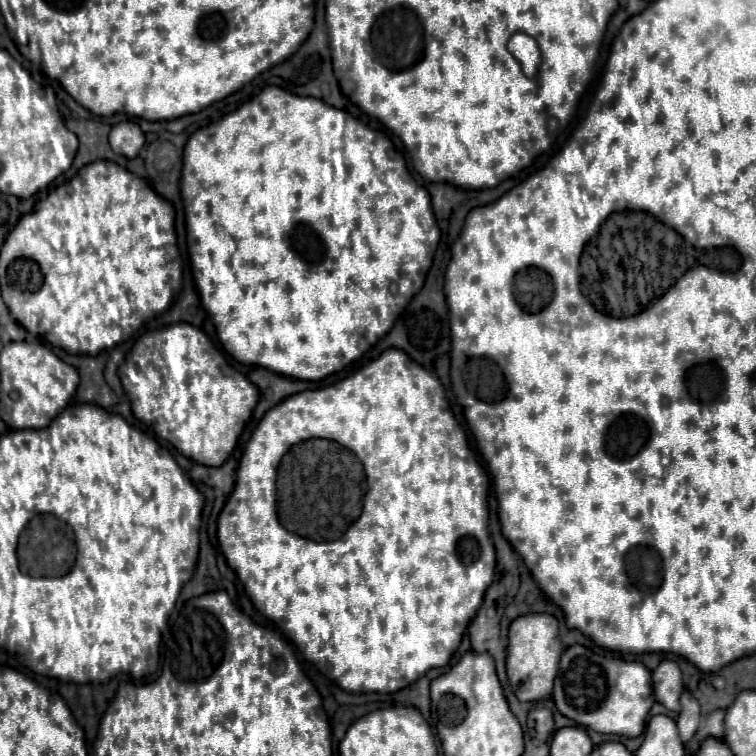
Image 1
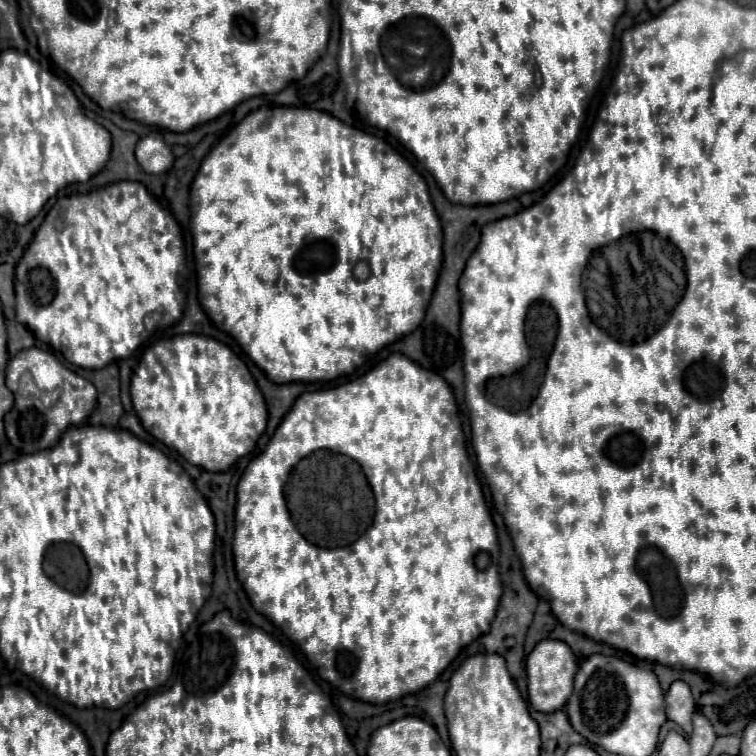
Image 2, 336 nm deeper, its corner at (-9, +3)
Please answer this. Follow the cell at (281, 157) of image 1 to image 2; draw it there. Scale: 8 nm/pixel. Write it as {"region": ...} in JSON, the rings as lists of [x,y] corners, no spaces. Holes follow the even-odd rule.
{"region":[[[263,106],[249,112],[245,120],[241,120],[224,135],[201,162],[201,168],[191,184],[189,200],[199,302],[217,328],[231,334],[273,382],[283,384],[335,380],[337,376],[349,374],[353,368],[361,366],[367,354],[375,354],[383,346],[403,338],[407,332],[413,332],[423,320],[443,260],[443,232],[425,180],[415,172],[415,168],[411,176],[411,170],[411,166],[381,138],[359,128],[351,128],[327,112],[295,106]],[[361,260],[371,268],[371,276],[367,280],[355,280],[353,276],[353,266]]]}

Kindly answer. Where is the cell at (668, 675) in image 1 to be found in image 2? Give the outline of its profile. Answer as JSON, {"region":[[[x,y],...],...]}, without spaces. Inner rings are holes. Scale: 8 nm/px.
{"region":[[[675,680],[671,688],[665,694],[665,708],[667,708],[667,718],[677,722],[687,734],[691,734],[691,716],[695,712],[695,700],[691,694],[691,688],[683,680]]]}

